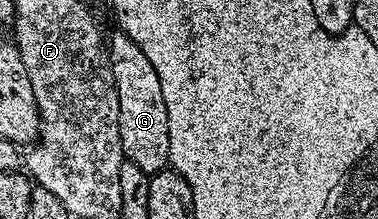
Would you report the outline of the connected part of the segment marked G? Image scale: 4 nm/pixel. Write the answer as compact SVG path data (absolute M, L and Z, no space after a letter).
M114 30L108 36L108 63L110 65L110 73L114 79L114 89L118 95L118 121L120 122L120 142L123 144L123 154L125 159L131 160L136 166L140 166L140 170L144 170L147 176L154 176L158 172L167 171L170 163L170 147L168 146L168 106L164 102L164 94L160 90L160 78L156 78L156 70L152 70L152 62L148 62L148 57L144 55L144 50L140 50L140 46L136 46L136 42L132 42L132 38L128 38L125 32Z

